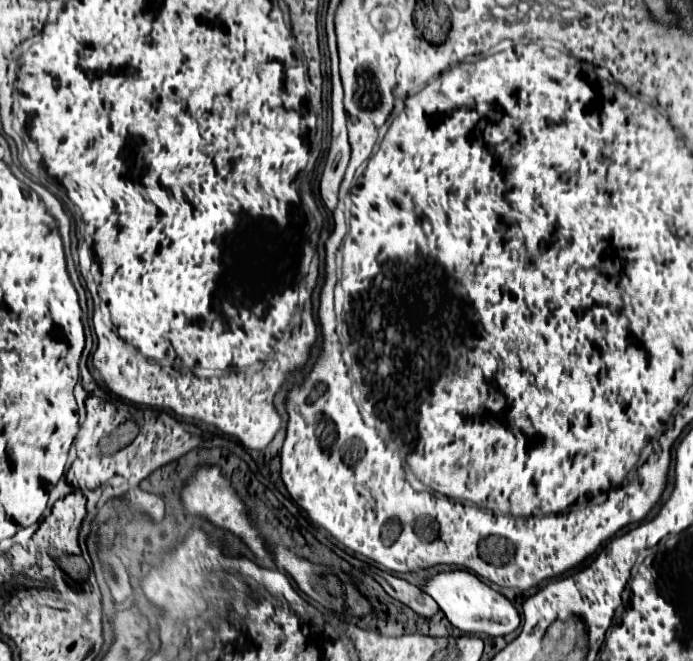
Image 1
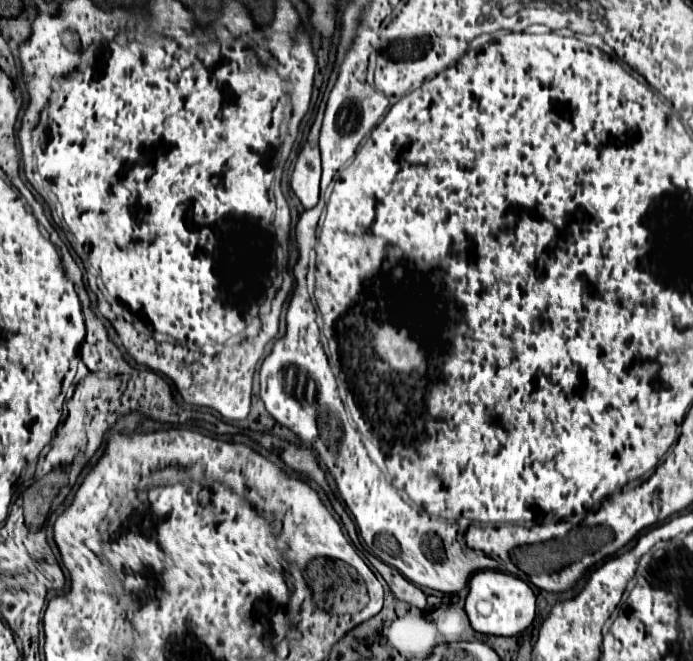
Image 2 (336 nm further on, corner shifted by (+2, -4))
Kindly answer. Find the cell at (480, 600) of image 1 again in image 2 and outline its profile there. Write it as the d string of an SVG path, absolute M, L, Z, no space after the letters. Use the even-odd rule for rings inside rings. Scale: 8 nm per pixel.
M478 571L472 575L468 587L470 587L470 593L466 597L464 609L468 613L468 619L474 631L484 635L512 637L524 631L532 623L534 611L536 611L536 597L522 579L500 571Z

